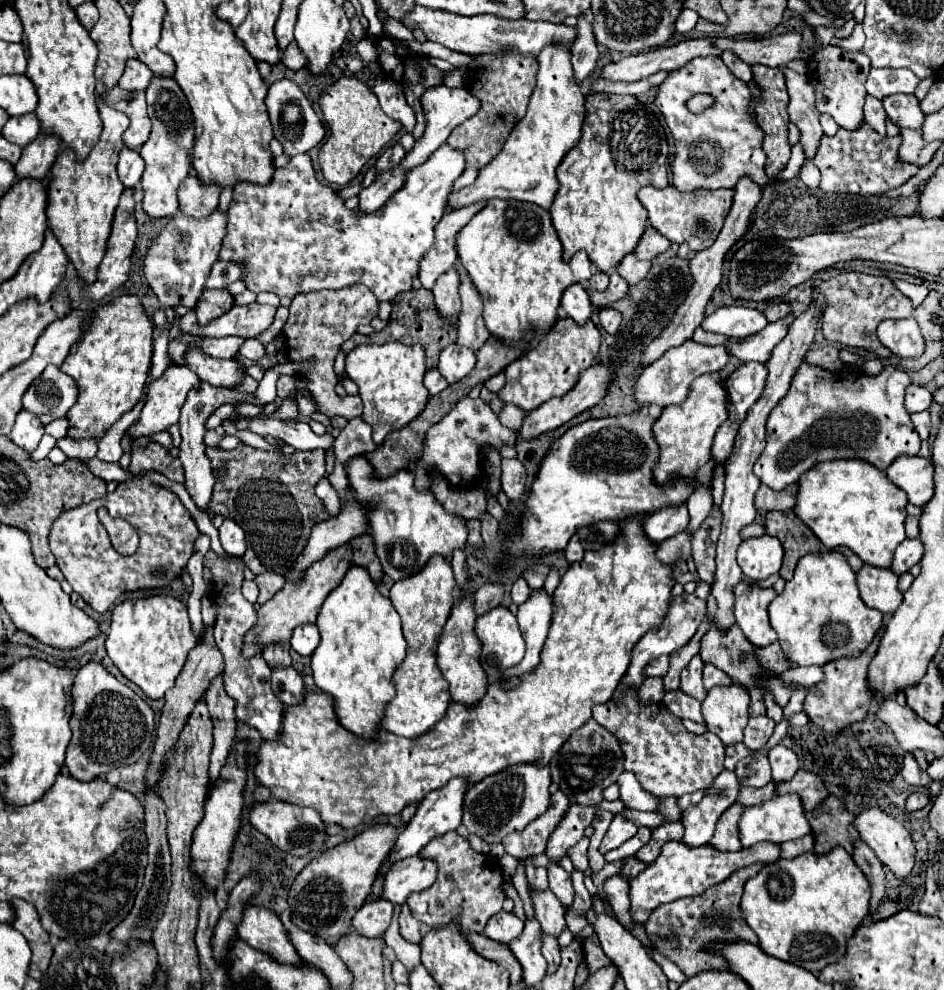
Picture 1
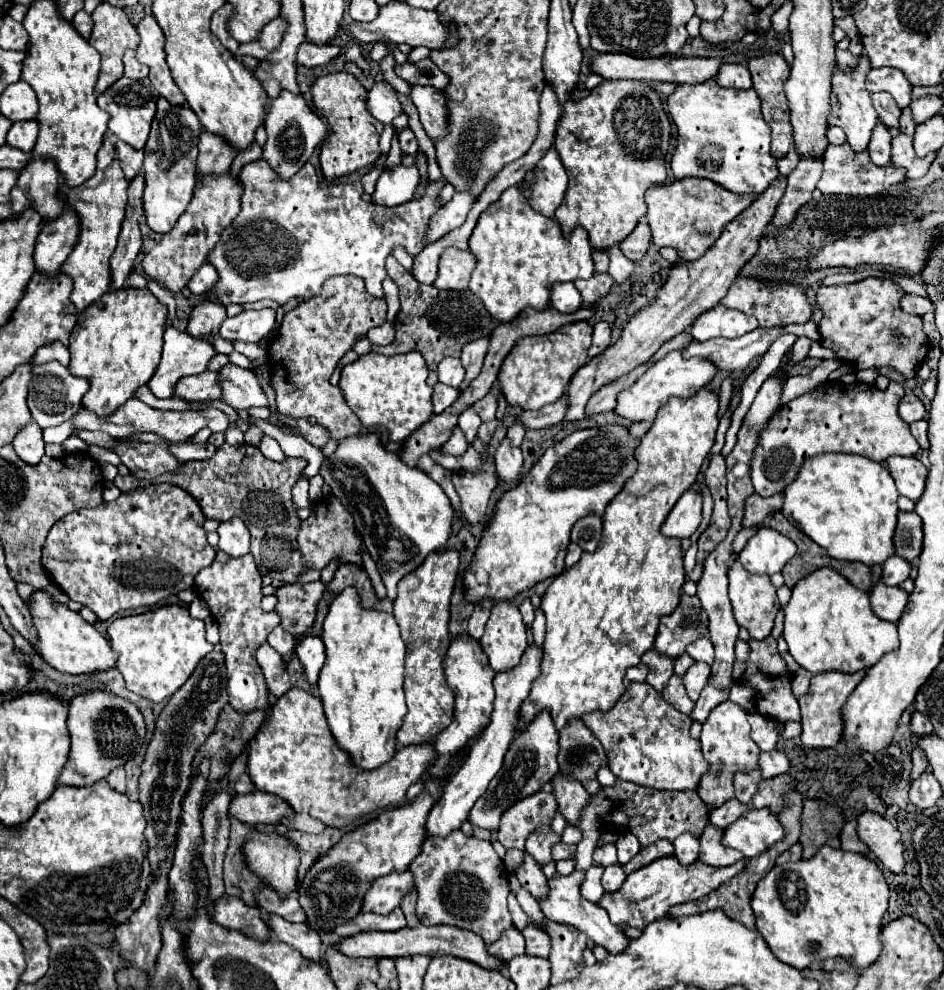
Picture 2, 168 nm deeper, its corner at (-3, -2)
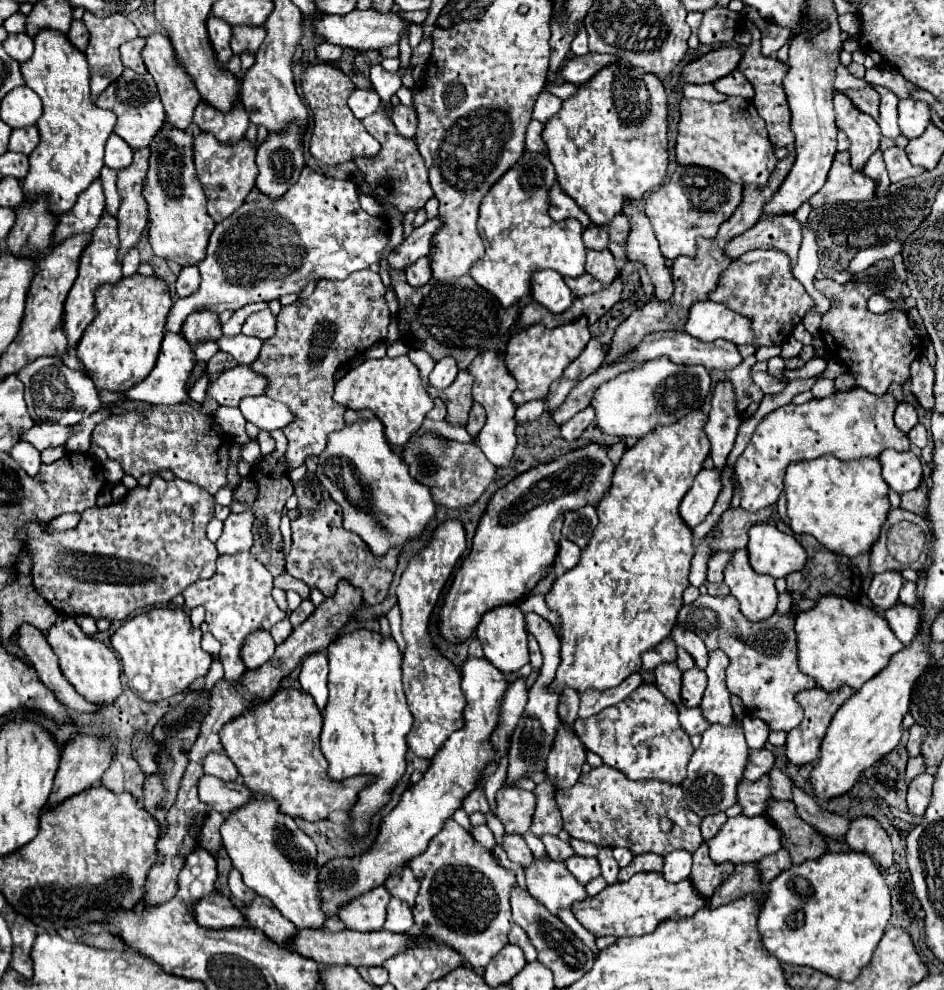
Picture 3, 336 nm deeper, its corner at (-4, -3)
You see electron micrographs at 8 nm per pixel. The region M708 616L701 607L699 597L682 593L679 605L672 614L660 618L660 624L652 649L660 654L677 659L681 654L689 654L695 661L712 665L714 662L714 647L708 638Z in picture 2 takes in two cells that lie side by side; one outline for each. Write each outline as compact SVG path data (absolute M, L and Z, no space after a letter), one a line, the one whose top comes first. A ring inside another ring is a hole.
M682 593L675 611L660 618L652 649L677 659L686 653L689 644L698 638L708 637L708 624L708 616L699 597Z
M698 638L687 646L686 654L689 654L695 661L704 662L704 664L712 665L714 662L714 647L710 638Z

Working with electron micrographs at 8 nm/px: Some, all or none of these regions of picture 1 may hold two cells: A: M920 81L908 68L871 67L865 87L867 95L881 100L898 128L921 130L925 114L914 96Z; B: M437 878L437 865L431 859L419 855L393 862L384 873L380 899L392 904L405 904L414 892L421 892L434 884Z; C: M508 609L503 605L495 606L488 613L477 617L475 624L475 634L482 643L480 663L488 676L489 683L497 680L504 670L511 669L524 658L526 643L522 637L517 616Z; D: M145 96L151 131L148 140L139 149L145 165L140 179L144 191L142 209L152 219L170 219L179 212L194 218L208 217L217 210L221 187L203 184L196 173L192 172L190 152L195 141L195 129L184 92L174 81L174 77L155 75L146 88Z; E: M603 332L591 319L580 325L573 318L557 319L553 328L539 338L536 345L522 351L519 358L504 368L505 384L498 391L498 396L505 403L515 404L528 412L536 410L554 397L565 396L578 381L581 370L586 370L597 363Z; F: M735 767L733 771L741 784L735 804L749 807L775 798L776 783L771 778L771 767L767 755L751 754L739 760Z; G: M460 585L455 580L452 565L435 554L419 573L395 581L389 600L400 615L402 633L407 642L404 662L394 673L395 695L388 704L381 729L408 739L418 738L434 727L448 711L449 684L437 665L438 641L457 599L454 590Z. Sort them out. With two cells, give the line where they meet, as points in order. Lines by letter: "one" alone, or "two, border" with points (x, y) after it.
A: two, border (913, 95), (903, 92), (891, 93), (881, 100)
B: one
C: one
D: two, border (192, 172), (179, 184), (176, 193), (179, 211)
E: one
F: two, border (772, 781), (761, 787), (741, 787)
G: one

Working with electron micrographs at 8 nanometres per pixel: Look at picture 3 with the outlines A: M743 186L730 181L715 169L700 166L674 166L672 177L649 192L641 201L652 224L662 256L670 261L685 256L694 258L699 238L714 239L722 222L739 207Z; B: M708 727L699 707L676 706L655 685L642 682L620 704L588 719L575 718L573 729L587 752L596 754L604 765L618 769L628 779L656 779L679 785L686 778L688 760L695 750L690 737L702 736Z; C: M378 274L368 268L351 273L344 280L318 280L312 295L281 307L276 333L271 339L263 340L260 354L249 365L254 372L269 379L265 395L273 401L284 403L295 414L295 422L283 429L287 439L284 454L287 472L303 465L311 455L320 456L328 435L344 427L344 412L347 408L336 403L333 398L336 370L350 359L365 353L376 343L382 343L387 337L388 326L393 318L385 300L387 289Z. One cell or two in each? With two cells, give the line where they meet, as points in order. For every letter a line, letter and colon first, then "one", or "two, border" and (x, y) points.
A: one
B: two, border (677, 706), (679, 725), (689, 737)
C: one

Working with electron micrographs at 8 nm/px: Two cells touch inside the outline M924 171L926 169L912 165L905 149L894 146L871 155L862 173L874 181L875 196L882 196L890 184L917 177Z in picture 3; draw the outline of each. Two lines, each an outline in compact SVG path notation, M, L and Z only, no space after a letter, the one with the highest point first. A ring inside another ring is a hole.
M890 147L890 149L882 151L882 156L891 184L896 184L907 178L917 177L926 171L924 168L912 165L903 148Z
M881 150L870 156L870 160L866 163L862 173L874 181L875 196L882 196L891 184Z

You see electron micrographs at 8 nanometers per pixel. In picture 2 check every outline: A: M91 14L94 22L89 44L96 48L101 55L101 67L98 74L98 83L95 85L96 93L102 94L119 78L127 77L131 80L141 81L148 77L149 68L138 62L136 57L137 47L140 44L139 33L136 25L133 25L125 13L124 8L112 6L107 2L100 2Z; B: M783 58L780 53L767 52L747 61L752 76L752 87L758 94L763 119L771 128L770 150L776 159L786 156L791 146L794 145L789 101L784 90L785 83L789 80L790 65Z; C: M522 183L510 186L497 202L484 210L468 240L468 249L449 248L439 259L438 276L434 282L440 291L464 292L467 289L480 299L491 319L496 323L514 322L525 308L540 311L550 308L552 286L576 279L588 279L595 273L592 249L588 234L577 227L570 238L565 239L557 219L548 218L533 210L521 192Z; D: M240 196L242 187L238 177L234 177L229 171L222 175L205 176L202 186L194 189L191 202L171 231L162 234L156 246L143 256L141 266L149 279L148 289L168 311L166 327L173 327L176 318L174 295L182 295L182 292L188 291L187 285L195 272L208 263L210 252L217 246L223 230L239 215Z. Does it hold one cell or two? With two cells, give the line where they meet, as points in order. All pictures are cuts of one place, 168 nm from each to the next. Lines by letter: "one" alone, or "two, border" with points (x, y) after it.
A: two, border (135, 51), (127, 49), (122, 55), (124, 76)
B: one
C: two, border (469, 249), (470, 254), (475, 260), (475, 265), (469, 277), (468, 288)
D: two, border (149, 280), (152, 279), (173, 295)

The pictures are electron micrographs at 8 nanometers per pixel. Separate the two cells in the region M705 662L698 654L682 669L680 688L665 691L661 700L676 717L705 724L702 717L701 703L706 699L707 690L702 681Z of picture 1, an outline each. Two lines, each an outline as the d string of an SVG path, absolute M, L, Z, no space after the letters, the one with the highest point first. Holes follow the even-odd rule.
M698 654L690 660L688 665L682 669L680 675L680 688L682 692L692 696L696 700L699 700L700 703L706 699L707 690L704 689L704 684L702 681L703 669L705 662Z
M679 689L665 691L665 696L661 700L676 717L680 719L693 720L698 724L705 724L702 717L701 703L699 700L688 696Z

